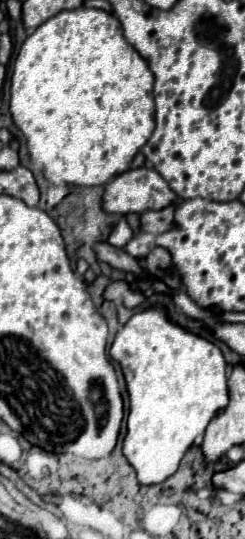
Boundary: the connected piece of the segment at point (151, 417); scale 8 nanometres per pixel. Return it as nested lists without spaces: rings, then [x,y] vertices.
[[[160,305],[138,311],[130,317],[130,321],[118,331],[110,347],[110,357],[120,363],[130,399],[122,455],[134,467],[140,485],[158,485],[176,473],[184,453],[192,447],[194,439],[202,435],[210,419],[228,405],[226,361],[214,343],[170,323],[166,311]]]

